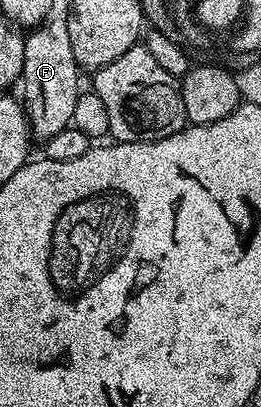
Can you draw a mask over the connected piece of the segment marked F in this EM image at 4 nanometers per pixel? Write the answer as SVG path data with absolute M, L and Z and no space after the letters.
M50 17L25 34L19 90L25 93L23 105L30 135L38 140L55 136L55 132L63 132L63 128L73 125L75 100L83 92L82 75L75 60L75 51L71 48L69 23L64 17L57 17Z

